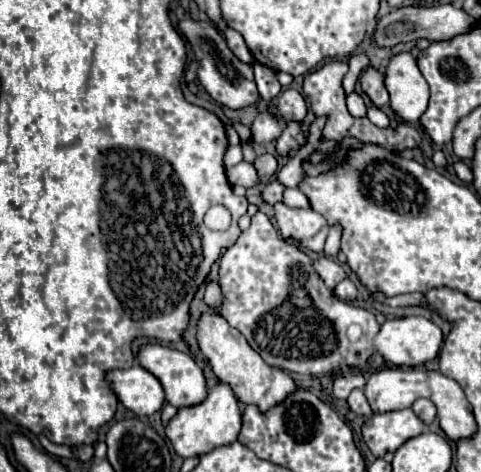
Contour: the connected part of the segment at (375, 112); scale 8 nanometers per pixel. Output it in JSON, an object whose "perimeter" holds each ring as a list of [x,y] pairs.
{"perimeter":[[[368,107],[368,119],[376,125],[376,127],[388,127],[388,117],[378,109],[378,107]]]}

